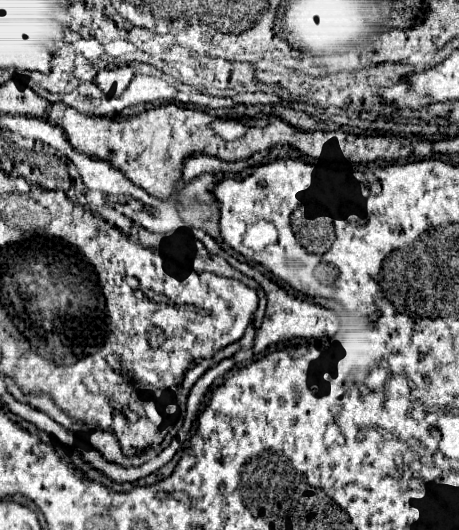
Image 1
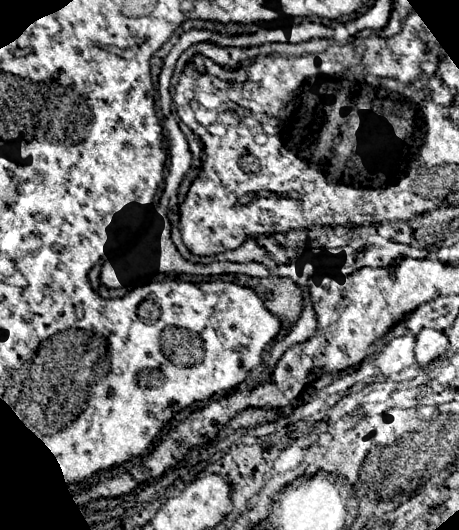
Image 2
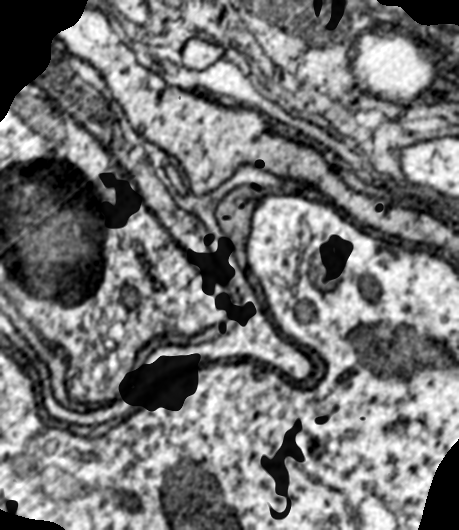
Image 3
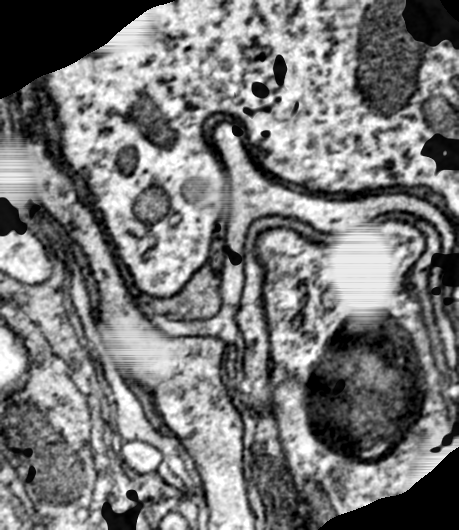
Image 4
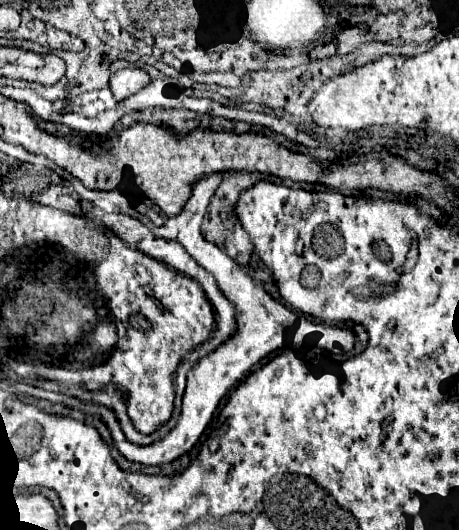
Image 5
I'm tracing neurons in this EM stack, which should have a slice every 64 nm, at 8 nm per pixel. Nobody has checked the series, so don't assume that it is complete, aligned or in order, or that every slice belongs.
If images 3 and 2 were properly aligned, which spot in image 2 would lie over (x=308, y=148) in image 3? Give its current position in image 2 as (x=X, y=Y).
(x=290, y=392)

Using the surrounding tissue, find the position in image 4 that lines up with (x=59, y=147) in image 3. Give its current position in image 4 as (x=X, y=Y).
(x=312, y=456)

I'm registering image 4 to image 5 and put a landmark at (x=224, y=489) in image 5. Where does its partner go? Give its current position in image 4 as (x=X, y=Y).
(x=416, y=140)

